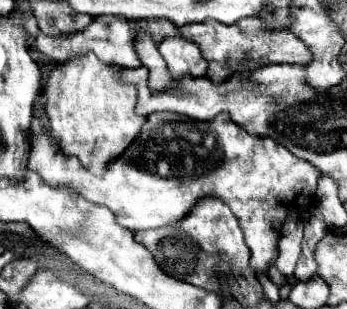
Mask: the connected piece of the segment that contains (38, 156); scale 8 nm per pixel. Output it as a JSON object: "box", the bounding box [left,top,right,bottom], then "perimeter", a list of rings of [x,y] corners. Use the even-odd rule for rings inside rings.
{"box":[29,111,321,273],"perimeter":[[[169,111],[149,115],[139,137],[115,163],[109,165],[103,177],[95,177],[93,173],[83,171],[77,159],[63,157],[57,151],[57,143],[51,137],[51,133],[43,133],[43,135],[31,133],[29,141],[31,141],[31,151],[29,151],[31,171],[37,171],[51,185],[63,185],[79,193],[83,199],[107,207],[109,211],[113,211],[115,219],[123,227],[131,227],[131,231],[157,229],[157,227],[167,227],[171,223],[177,223],[183,215],[187,215],[187,209],[191,209],[203,195],[215,195],[217,199],[223,199],[223,203],[229,205],[229,209],[239,221],[239,227],[245,237],[245,245],[251,251],[249,267],[253,273],[257,271],[267,273],[269,267],[275,263],[279,255],[279,237],[281,237],[283,223],[287,219],[299,219],[299,221],[307,219],[315,199],[317,181],[321,177],[321,171],[317,167],[295,157],[291,151],[287,151],[281,143],[277,143],[271,137],[249,135],[247,131],[243,131],[243,127],[235,125],[227,113],[219,113],[211,123],[197,121],[187,115],[169,113]],[[297,205],[299,205],[299,217],[293,217],[291,209]]]}

